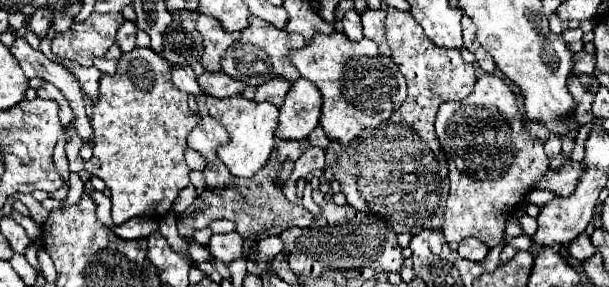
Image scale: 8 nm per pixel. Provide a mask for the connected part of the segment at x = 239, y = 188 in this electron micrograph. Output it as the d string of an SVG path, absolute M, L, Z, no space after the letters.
M298 141L298 143L280 143L272 155L270 161L266 163L266 167L262 171L258 171L258 175L254 175L252 179L232 179L230 187L222 193L222 195L214 195L204 191L184 213L178 215L178 233L184 239L190 239L192 233L196 229L204 229L208 227L210 221L214 219L230 219L236 223L236 231L244 237L244 239L252 239L252 241L262 241L270 235L280 235L282 231L286 231L288 227L306 227L312 223L314 215L310 211L306 211L302 205L290 203L284 193L274 187L274 175L278 169L278 159L298 159L300 153L308 147L308 141Z

